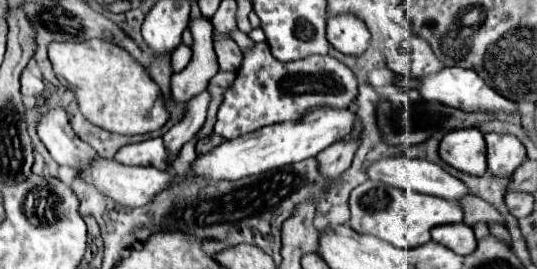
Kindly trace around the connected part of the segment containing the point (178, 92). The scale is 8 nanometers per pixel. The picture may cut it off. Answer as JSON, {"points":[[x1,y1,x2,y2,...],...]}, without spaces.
{"points":[[190,18,188,30,192,34,192,60,188,68,172,76,172,98,176,102,188,102,190,96,204,92,210,78,218,72,216,54,212,48,212,24,210,18]]}

